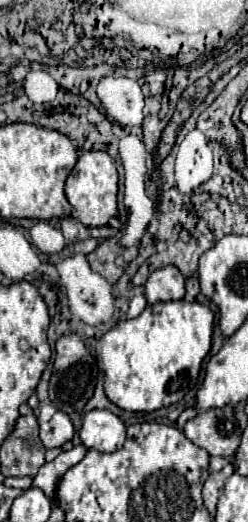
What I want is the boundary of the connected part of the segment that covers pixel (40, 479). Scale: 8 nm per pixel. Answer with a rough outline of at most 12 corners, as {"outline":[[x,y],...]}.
{"outline":[[83,445],[46,462],[32,487],[53,499],[57,485],[69,467],[85,457]]}

